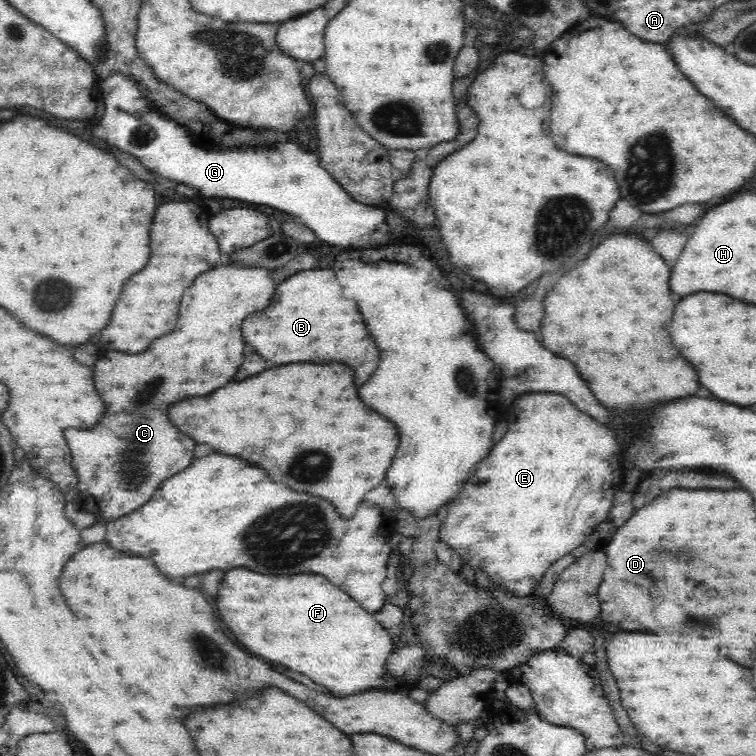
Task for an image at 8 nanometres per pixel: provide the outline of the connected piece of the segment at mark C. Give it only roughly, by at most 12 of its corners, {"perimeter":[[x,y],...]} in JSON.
{"perimeter":[[224,260],[184,324],[94,370],[108,410],[66,430],[80,492],[118,520],[184,470],[166,418],[230,382],[274,269]]}

